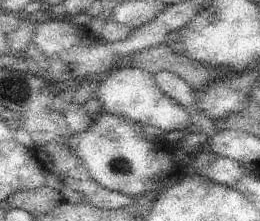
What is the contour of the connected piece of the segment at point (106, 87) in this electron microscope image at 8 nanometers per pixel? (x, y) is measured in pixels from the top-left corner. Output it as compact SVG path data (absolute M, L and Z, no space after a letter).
M119 67L111 69L107 75L101 77L101 87L99 87L99 101L101 109L111 113L111 115L121 115L125 119L133 119L135 123L141 123L141 127L155 125L159 129L173 131L173 129L183 129L191 127L191 117L189 113L171 97L167 97L155 83L155 75L143 69L135 67Z

